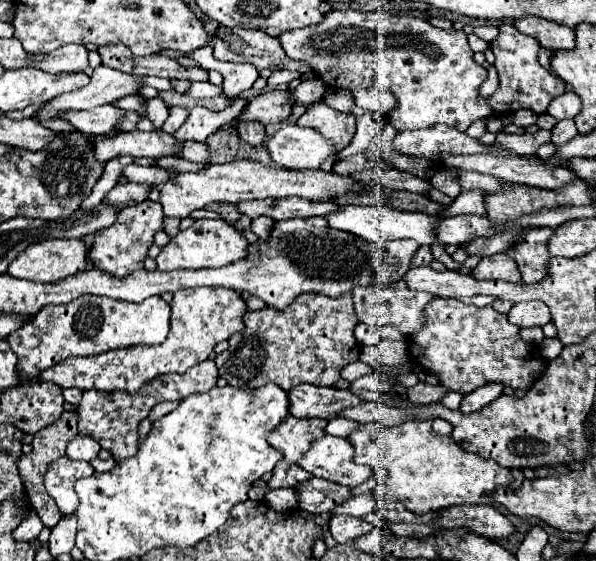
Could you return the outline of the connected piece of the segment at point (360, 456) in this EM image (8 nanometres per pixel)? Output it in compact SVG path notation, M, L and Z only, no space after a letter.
M412 420L404 422L394 428L384 428L376 422L362 424L362 428L348 436L356 448L354 460L358 464L370 464L374 470L374 476L380 480L380 486L376 490L376 496L384 502L400 500L410 512L414 514L428 514L438 512L442 508L458 506L458 504L492 504L490 494L494 486L508 484L512 480L512 470L502 468L494 460L486 460L476 454L464 452L450 436L436 436L432 432L432 420Z

